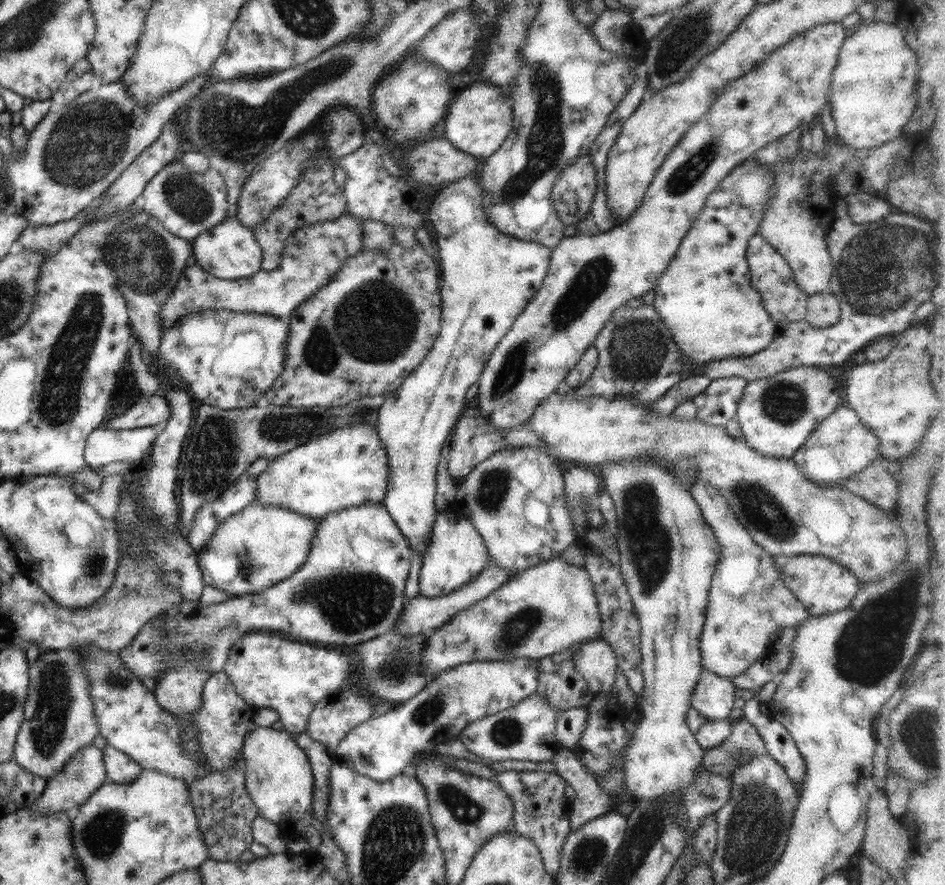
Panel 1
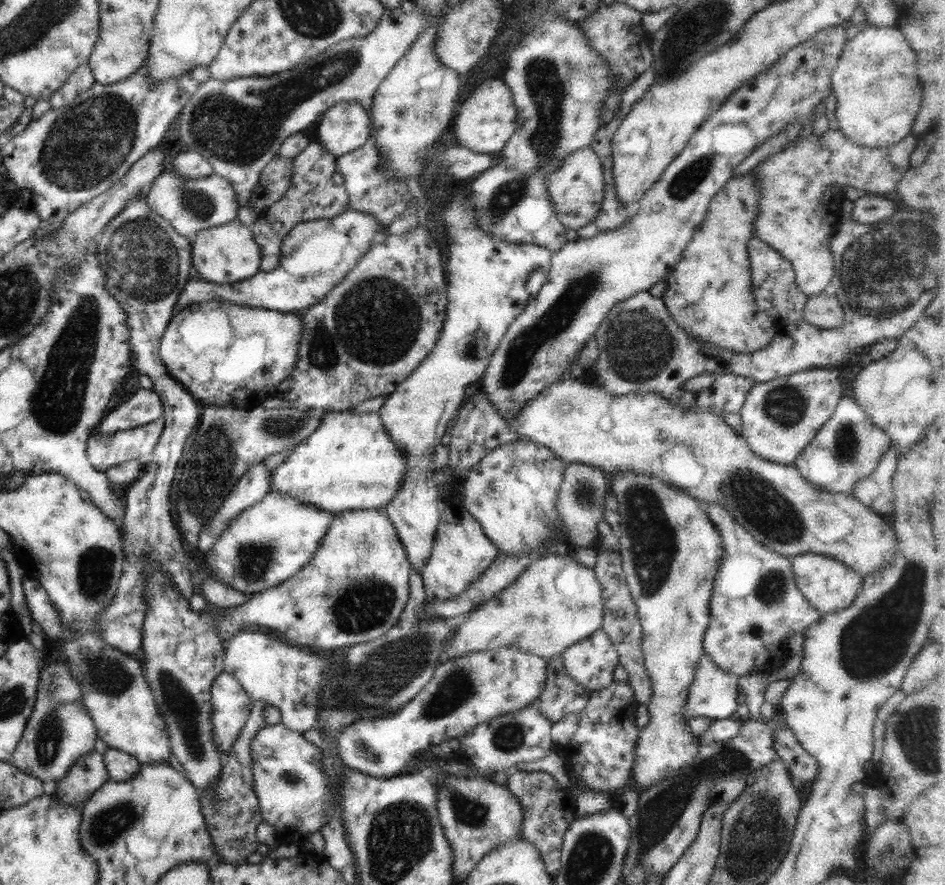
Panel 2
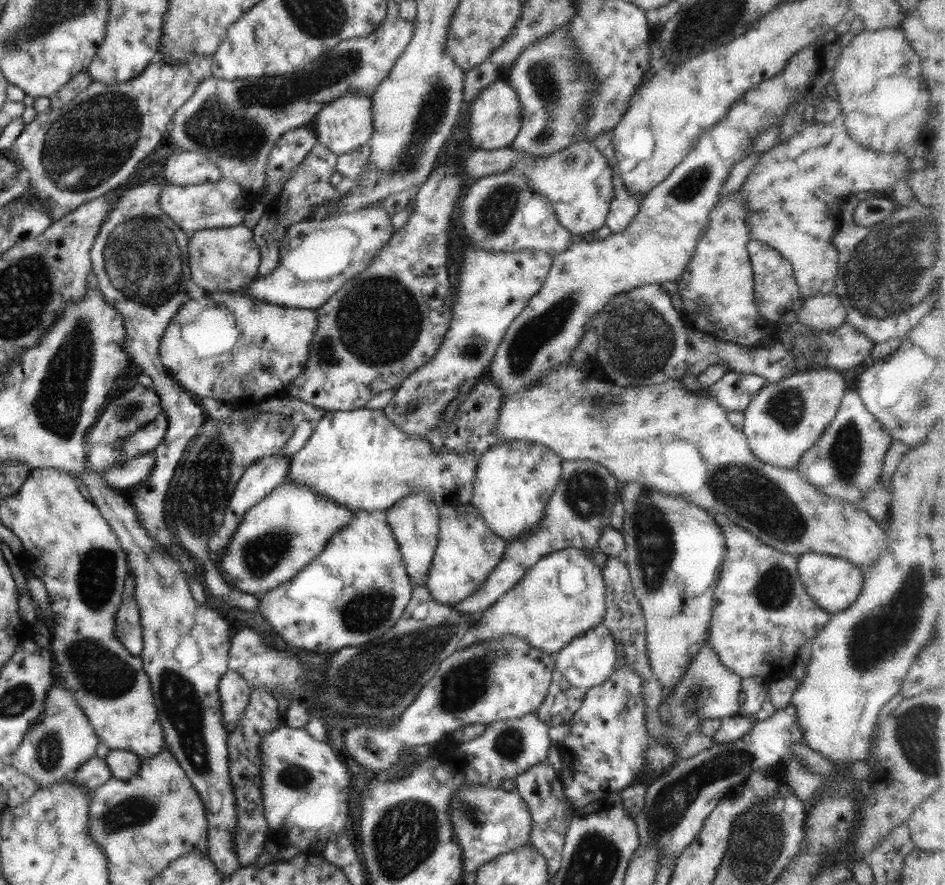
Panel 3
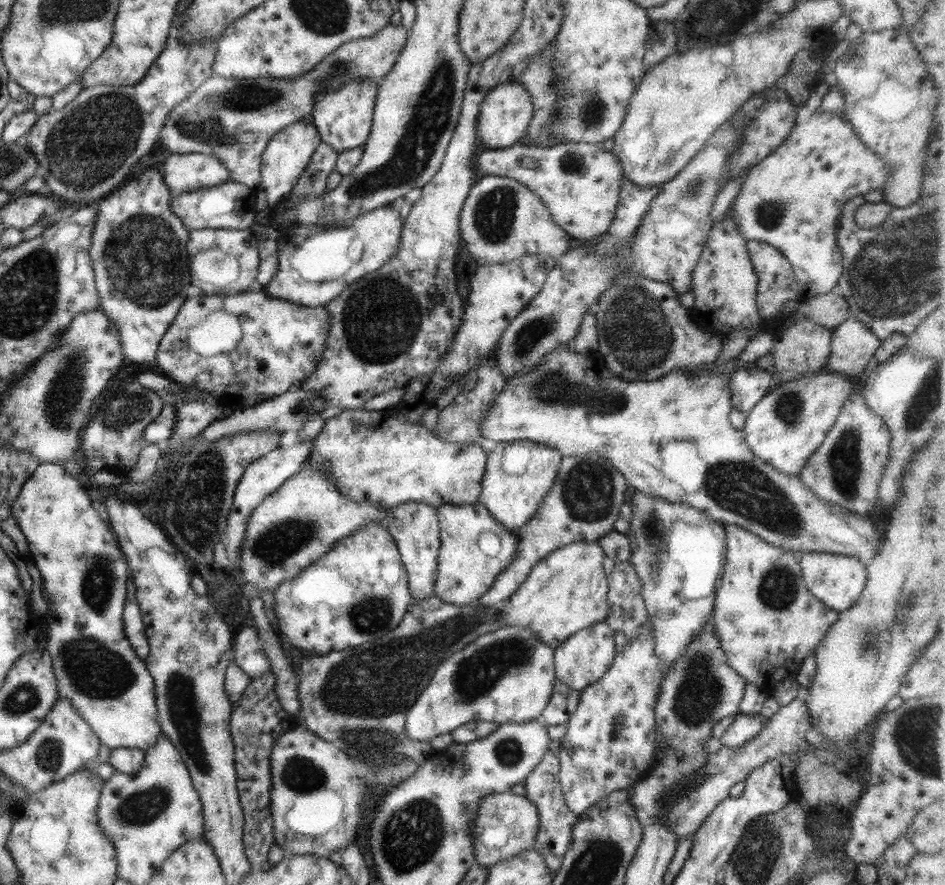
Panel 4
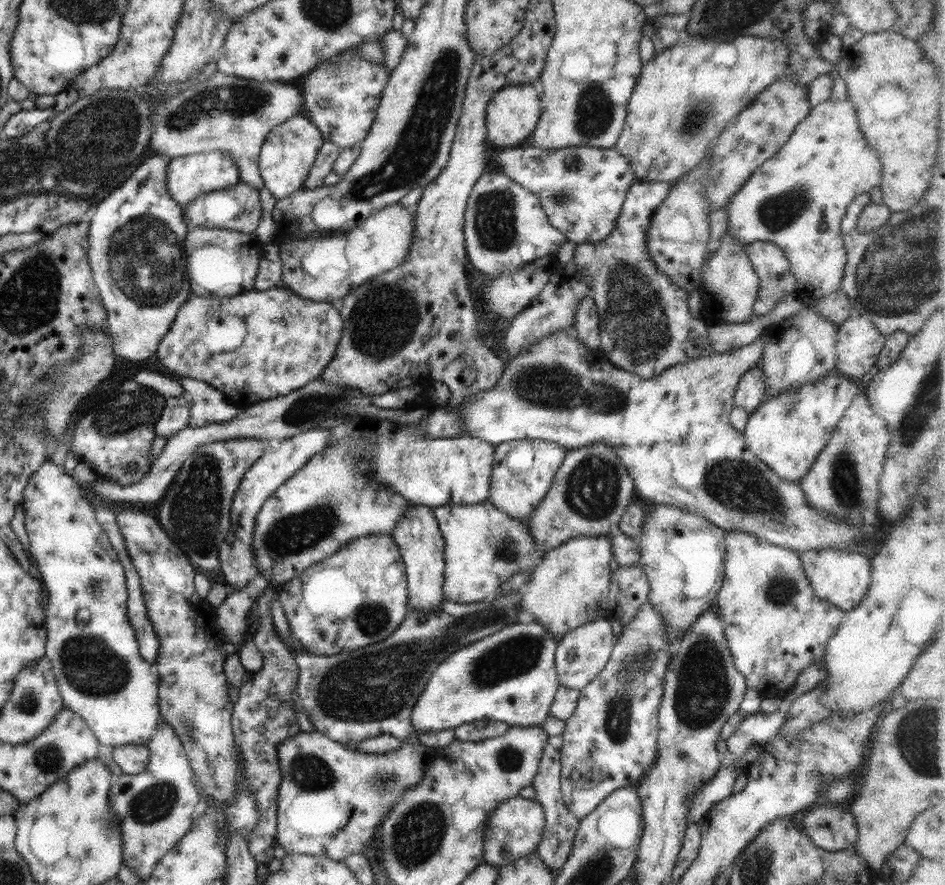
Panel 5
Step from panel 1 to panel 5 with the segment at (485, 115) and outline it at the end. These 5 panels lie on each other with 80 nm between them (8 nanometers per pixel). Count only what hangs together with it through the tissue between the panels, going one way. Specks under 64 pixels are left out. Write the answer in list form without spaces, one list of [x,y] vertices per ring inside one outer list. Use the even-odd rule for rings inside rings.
[[[526,83],[502,87],[494,94],[486,108],[486,141],[492,149],[526,144],[542,115],[541,92],[538,85]]]

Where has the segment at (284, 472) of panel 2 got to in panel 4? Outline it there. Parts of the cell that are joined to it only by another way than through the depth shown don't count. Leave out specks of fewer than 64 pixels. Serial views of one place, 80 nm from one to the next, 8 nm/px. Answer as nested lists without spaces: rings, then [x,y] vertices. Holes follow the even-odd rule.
[[[361,407],[346,409],[325,420],[322,431],[313,440],[310,462],[304,465],[323,464],[339,491],[350,500],[369,500],[392,509],[400,503],[423,502],[437,509],[443,504],[469,505],[478,501],[488,448],[489,445],[478,442],[440,440],[423,424],[402,421],[385,410],[365,411]]]

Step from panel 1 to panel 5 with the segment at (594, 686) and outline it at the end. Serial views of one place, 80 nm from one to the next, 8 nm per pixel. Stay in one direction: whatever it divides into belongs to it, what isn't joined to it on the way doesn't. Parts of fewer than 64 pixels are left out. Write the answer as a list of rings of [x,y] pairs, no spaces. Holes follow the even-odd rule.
[[[609,617],[596,619],[566,633],[558,641],[555,651],[555,669],[559,684],[576,691],[590,684],[602,672],[611,657],[614,638]]]

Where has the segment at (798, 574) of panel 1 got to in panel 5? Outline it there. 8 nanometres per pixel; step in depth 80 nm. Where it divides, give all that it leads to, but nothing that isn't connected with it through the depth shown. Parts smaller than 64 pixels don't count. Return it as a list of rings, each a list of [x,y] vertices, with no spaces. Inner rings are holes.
[[[832,549],[800,551],[799,554],[804,573],[818,598],[842,610],[854,609],[862,602],[872,582],[872,570],[868,557],[858,552]]]

